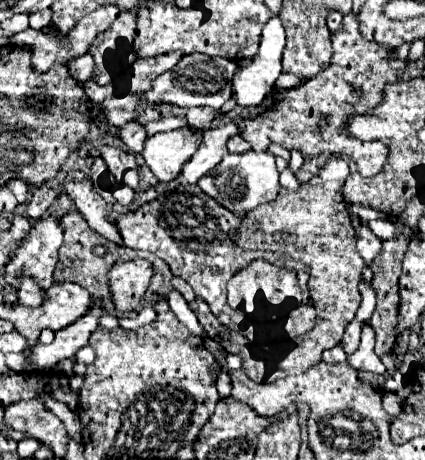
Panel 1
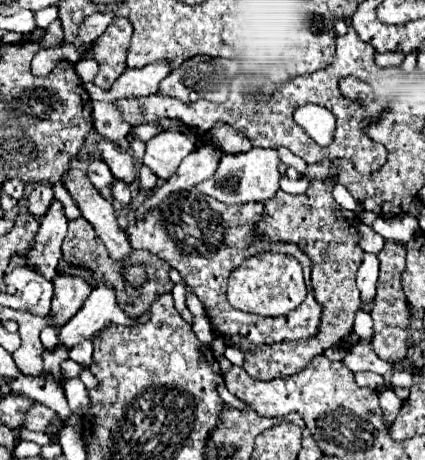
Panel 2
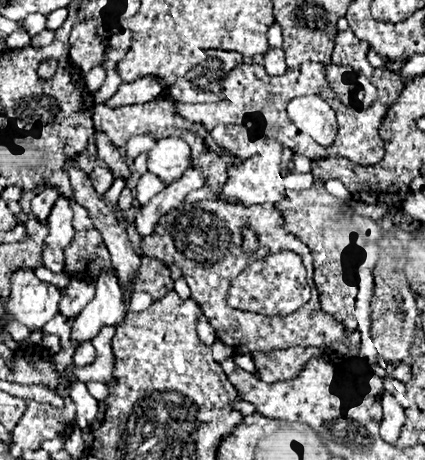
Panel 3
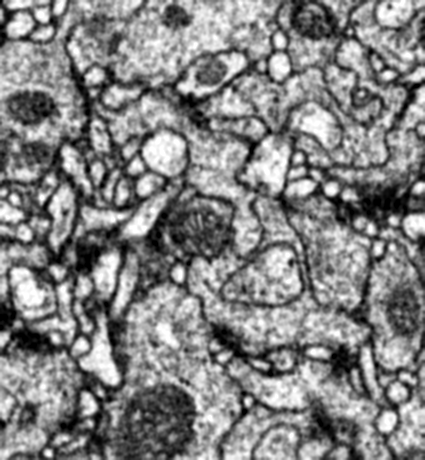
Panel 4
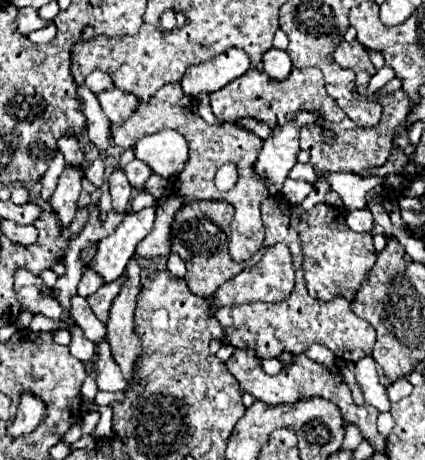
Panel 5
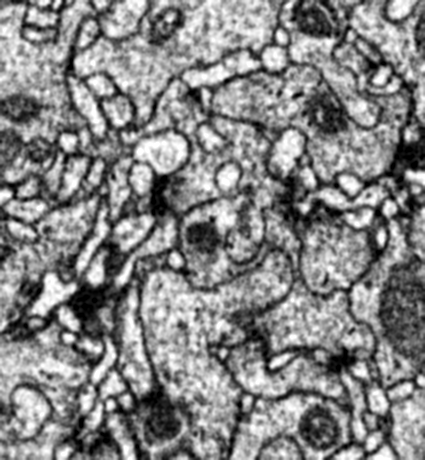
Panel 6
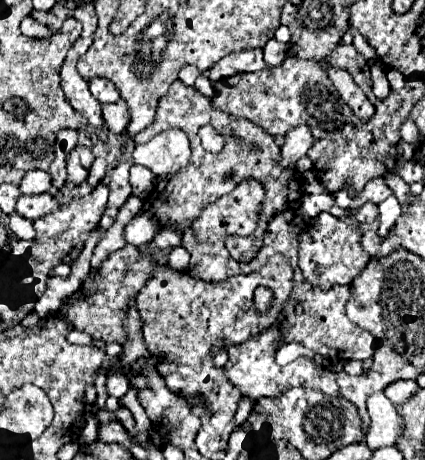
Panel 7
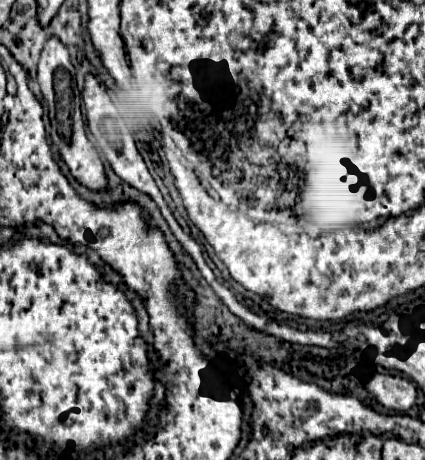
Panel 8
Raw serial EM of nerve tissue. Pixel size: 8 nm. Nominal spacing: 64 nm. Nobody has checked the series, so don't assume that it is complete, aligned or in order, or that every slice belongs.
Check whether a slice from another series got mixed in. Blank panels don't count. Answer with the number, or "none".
8

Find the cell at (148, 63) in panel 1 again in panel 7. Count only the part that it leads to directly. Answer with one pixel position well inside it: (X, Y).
(117, 117)

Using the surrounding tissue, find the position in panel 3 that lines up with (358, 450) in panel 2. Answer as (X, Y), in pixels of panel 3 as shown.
(361, 455)

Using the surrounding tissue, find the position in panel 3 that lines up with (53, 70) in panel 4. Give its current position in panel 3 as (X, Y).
(56, 75)

